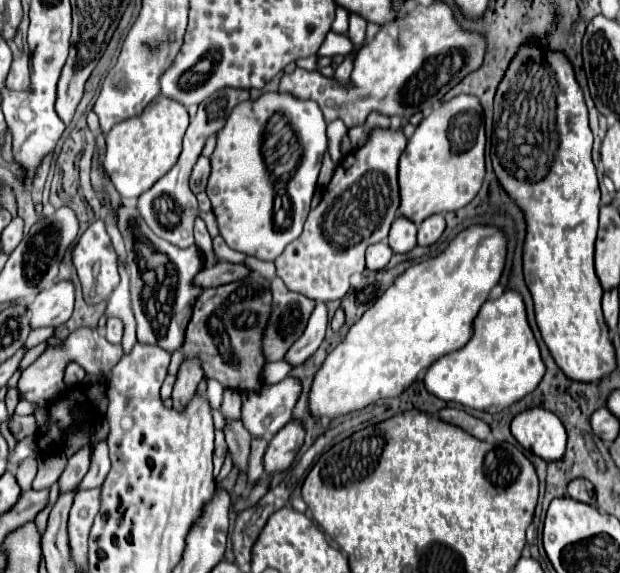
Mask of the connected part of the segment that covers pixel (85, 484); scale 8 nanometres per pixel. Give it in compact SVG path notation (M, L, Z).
M106 442L98 444L96 446L96 454L94 454L94 460L90 464L90 470L88 474L84 476L84 480L80 482L80 490L92 490L92 488L100 488L104 484L104 478L108 476L108 470L110 470L110 458L108 458L108 446Z

